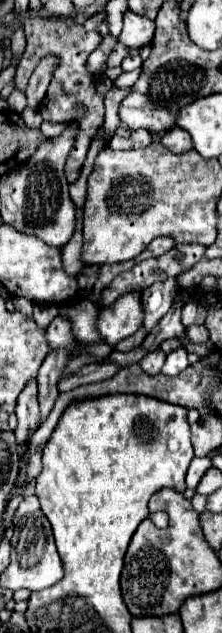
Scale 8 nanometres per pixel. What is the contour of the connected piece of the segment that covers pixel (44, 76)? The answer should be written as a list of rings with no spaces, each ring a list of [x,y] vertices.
[[[48,54],[48,56],[44,56],[44,58],[40,60],[40,64],[38,64],[36,70],[32,72],[30,82],[28,82],[28,88],[26,88],[28,106],[36,108],[36,106],[42,102],[42,98],[46,96],[48,84],[50,84],[50,80],[52,80],[52,74],[54,74],[54,70],[58,68],[58,64],[60,64],[60,60],[58,60],[58,56],[54,56],[54,54]]]

